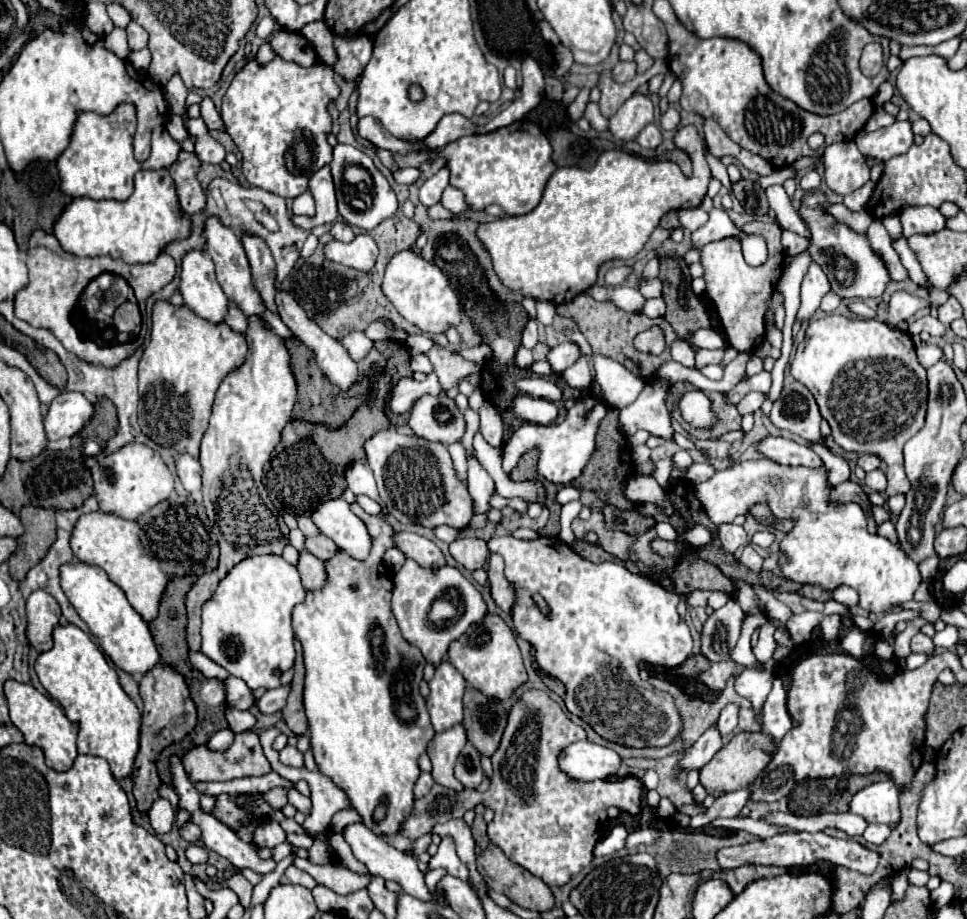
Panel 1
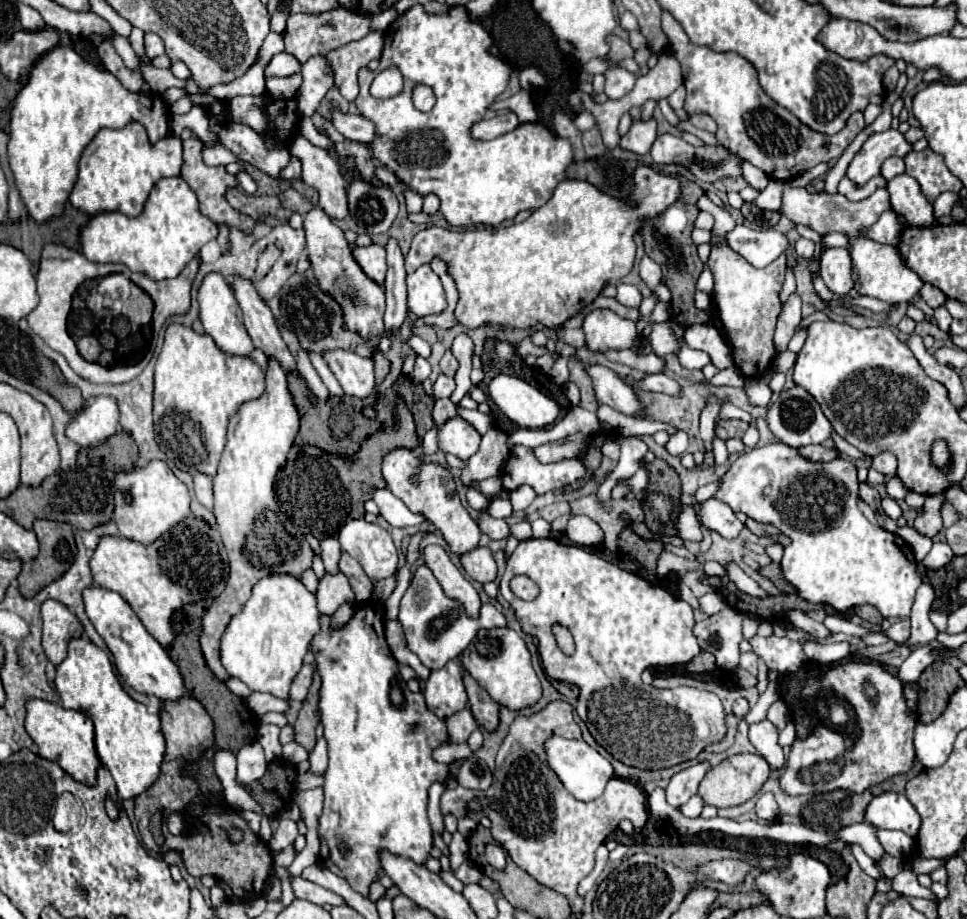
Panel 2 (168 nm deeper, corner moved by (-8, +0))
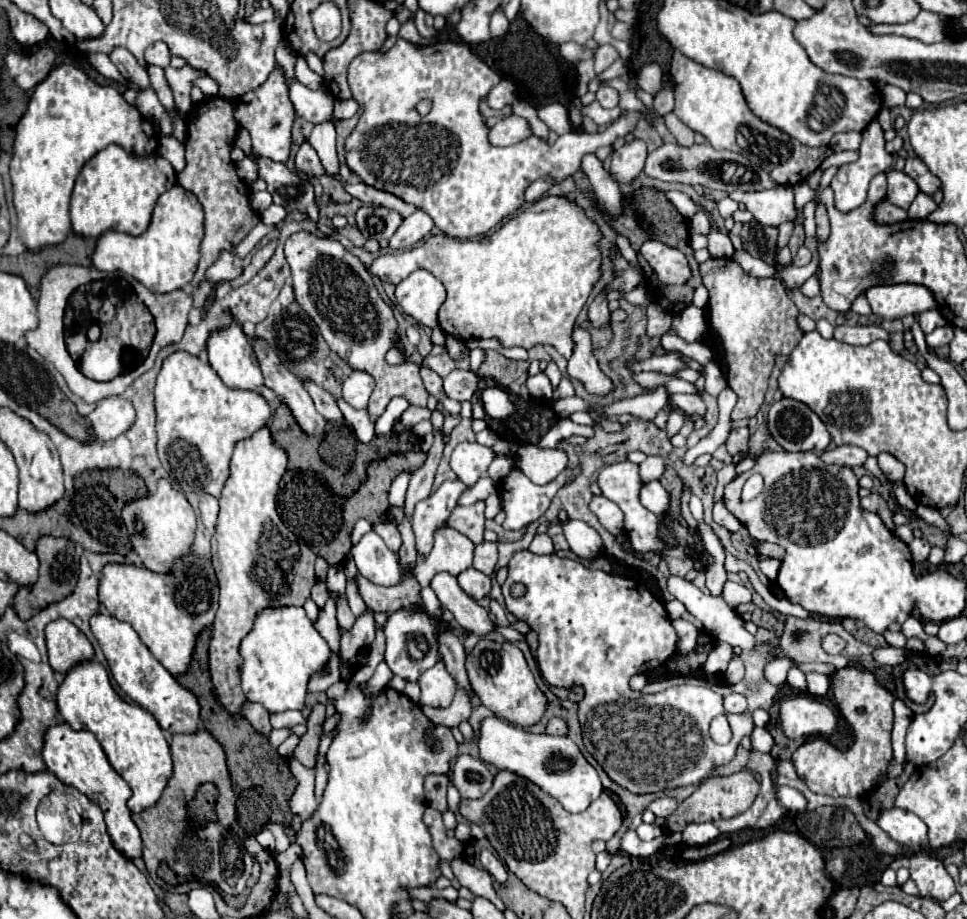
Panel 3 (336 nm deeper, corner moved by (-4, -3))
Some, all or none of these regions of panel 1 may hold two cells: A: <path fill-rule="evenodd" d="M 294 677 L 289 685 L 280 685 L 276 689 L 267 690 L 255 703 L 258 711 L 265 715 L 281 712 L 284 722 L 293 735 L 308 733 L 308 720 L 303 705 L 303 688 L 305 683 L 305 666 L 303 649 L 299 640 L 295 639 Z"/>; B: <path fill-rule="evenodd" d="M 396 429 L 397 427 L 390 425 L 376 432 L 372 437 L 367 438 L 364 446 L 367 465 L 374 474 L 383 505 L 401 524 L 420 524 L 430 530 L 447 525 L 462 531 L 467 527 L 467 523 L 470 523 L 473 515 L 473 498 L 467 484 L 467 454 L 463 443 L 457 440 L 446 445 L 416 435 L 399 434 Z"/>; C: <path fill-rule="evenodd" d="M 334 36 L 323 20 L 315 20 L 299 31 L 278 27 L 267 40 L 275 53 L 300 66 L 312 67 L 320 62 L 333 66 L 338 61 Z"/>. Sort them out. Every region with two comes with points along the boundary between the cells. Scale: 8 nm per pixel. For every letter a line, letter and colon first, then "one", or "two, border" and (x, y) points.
A: two, border (289, 684), (286, 703), (281, 711)
B: two, border (448, 445), (447, 452), (453, 467), (457, 475), (466, 481)
C: two, border (299, 31), (314, 48), (316, 56), (320, 61)

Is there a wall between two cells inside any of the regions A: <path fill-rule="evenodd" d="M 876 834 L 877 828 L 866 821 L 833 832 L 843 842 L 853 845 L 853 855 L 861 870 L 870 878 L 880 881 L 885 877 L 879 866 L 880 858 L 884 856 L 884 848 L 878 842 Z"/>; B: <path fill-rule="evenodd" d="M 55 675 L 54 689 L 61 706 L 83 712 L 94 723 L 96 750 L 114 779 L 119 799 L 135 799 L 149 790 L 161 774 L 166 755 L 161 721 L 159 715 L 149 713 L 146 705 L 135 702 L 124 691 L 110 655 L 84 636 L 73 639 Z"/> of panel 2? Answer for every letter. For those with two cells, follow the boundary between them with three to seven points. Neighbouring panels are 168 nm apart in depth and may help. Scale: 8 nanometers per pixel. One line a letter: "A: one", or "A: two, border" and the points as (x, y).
A: two, border (852, 844), (856, 843), (868, 855), (878, 861)
B: one

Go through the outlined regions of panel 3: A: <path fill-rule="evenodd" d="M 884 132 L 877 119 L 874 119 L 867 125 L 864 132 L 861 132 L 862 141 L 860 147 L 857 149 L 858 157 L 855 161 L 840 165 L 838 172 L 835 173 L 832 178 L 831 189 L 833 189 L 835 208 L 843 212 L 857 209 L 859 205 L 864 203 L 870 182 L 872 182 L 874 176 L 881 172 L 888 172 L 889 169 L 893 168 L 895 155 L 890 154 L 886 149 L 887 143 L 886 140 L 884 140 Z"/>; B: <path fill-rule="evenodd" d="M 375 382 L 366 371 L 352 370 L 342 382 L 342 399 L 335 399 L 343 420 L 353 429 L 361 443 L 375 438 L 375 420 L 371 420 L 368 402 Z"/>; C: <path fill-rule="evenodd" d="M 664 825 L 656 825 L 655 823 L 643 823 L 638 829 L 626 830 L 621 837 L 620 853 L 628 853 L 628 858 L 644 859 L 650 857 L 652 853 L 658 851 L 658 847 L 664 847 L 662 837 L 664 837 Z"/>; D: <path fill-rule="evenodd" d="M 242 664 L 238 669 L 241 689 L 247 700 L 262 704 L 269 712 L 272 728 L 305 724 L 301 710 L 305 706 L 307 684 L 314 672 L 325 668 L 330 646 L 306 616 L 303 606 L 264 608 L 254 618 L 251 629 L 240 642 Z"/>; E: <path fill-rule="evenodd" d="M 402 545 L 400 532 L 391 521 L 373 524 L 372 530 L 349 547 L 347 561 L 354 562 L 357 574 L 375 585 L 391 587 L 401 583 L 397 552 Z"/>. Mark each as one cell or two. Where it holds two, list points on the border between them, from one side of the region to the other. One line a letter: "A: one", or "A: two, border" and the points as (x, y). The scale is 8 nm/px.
A: one
B: two, border (342, 398), (356, 408), (366, 408)
C: two, border (635, 831), (643, 840), (650, 840), (654, 837), (661, 838)
D: two, border (300, 710), (287, 709), (269, 714)
E: two, border (372, 530), (384, 542), (396, 553)

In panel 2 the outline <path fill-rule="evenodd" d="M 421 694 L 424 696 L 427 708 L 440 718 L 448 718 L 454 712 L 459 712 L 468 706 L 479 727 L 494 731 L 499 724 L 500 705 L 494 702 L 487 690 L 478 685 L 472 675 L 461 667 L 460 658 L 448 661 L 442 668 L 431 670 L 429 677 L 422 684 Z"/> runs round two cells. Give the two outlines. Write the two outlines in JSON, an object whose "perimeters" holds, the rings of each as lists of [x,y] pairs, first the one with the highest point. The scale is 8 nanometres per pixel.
{"perimeters":[[[[460,658],[452,659],[436,670],[422,684],[421,694],[427,708],[440,718],[448,718],[468,706],[468,693],[463,683]]],[[[463,669],[463,683],[468,693],[468,707],[479,727],[494,731],[499,724],[500,705],[492,700],[487,690],[475,682],[472,675]]]]}

